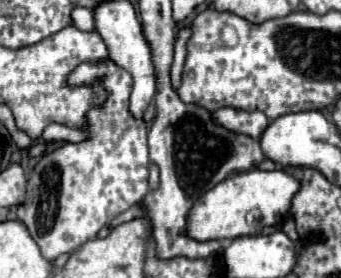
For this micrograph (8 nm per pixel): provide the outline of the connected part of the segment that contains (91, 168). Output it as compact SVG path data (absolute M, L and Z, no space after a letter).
M107 60L101 64L77 66L69 82L79 86L91 84L97 78L103 78L109 98L101 108L91 108L89 112L91 138L79 144L67 142L47 152L29 178L27 200L17 208L17 218L27 226L31 238L39 244L41 254L49 262L77 250L121 212L141 204L149 192L147 124L133 118L129 112L131 74Z

